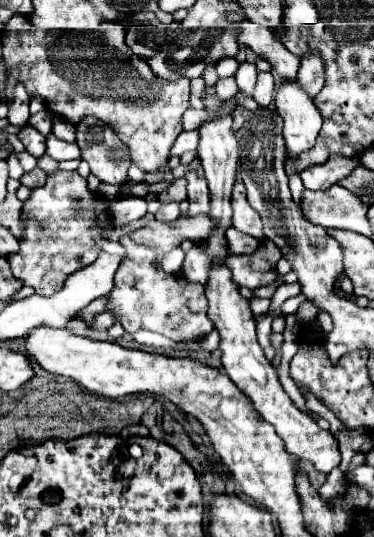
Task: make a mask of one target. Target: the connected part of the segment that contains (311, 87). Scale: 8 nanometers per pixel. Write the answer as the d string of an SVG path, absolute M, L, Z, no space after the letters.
M304 56L300 70L298 70L298 80L300 80L300 88L304 88L304 92L308 92L308 96L316 96L322 86L324 86L324 64L318 56Z

